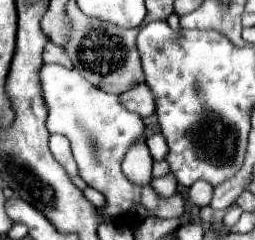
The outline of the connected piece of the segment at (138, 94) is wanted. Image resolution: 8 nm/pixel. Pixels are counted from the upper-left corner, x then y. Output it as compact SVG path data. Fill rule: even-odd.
M137 84L135 88L131 88L129 92L119 96L123 106L131 112L137 112L139 116L151 116L155 114L155 96L151 92L151 88L147 88L147 84Z

